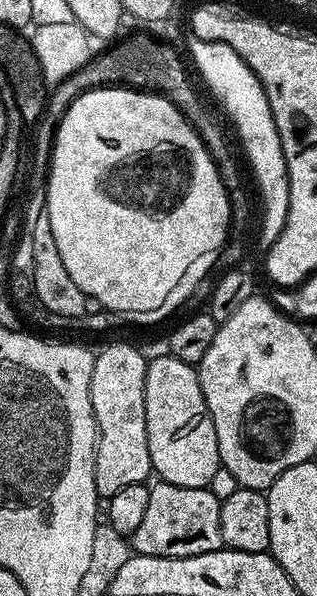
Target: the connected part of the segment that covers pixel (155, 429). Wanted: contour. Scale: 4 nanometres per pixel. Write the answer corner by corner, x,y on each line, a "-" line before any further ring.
171,355
151,356
146,366
144,379
144,411
148,423
148,455
151,470
161,480
172,483
176,487
207,488
212,475
216,475
216,471
220,468
222,460
220,447
216,443
216,427
212,423
206,406
197,368

